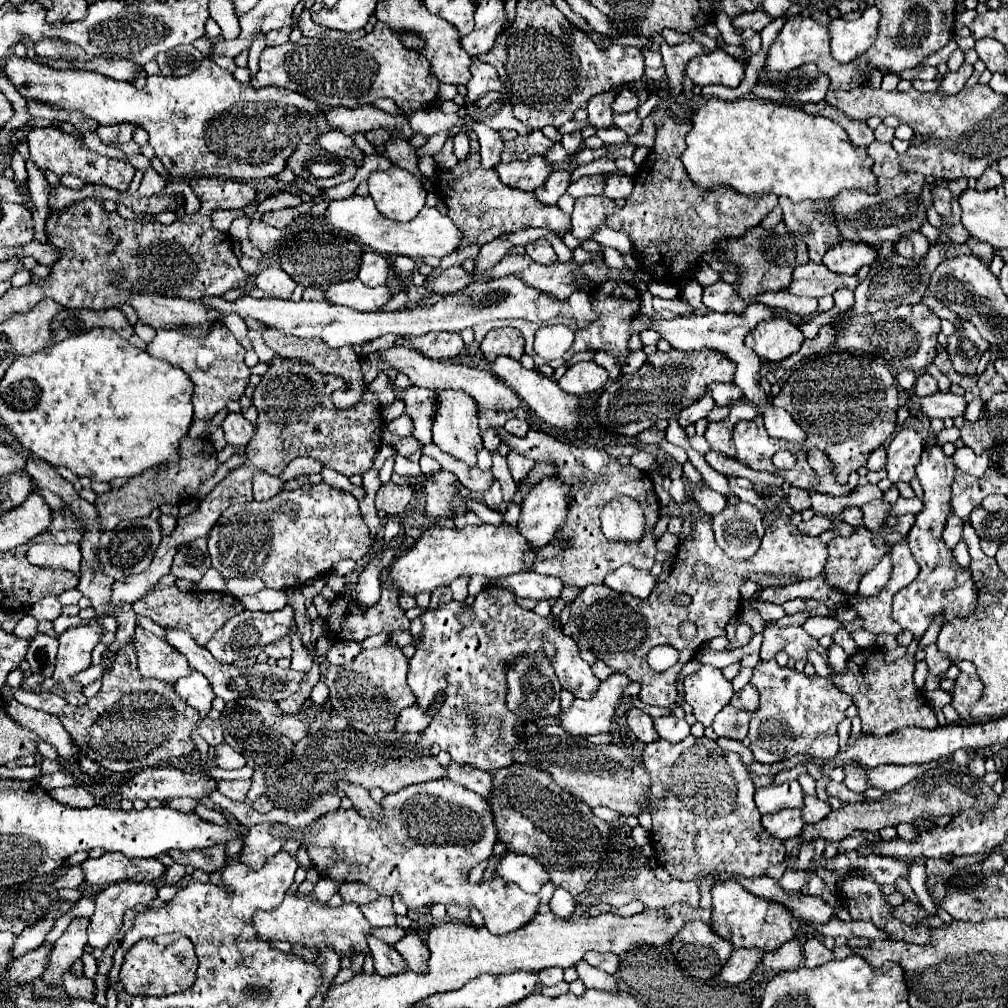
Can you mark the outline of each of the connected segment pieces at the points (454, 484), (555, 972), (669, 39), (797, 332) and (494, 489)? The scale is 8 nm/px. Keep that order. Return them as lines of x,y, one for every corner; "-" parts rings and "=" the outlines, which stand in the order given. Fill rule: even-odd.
441,470
439,474
429,476
429,480
425,480
425,492
427,492
427,504
423,514
429,518
437,518
449,516
449,500
451,496
459,494
459,482
457,478
447,472
=
545,968
539,972
539,978
541,978
543,986
555,986
563,980
563,970
561,968
=
663,30
663,38
665,38
665,42
671,44
671,46
681,44
681,42
685,42
685,40
693,40
691,34
679,34
679,32
675,32
675,30
=
783,318
761,322
753,332
745,336
747,348
751,348
761,360
769,362
785,360
787,356
797,352
803,342
805,336
801,328
=
493,480
493,484
491,484
491,488
485,492
485,504
489,506
489,508
493,508
493,510
499,510
501,514
505,514
505,502
503,502
503,498
501,498
501,486
497,484
497,480

